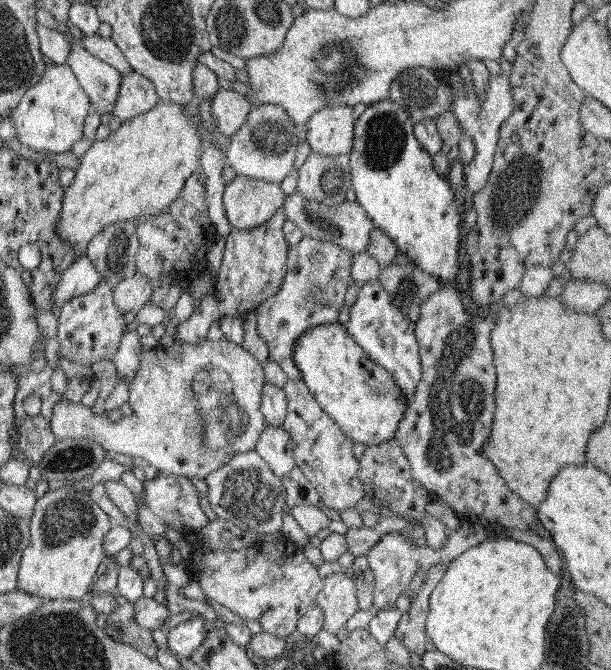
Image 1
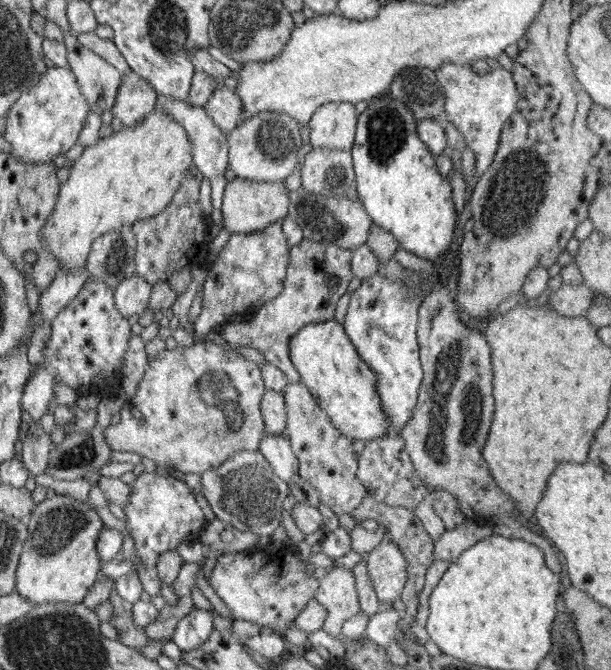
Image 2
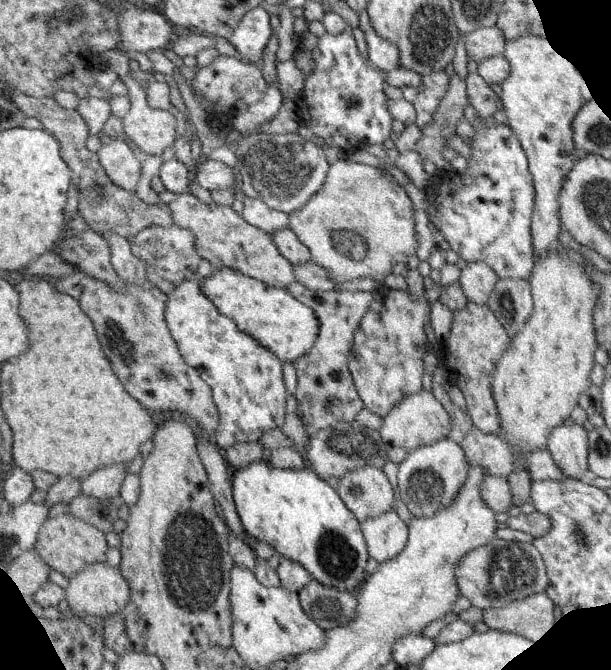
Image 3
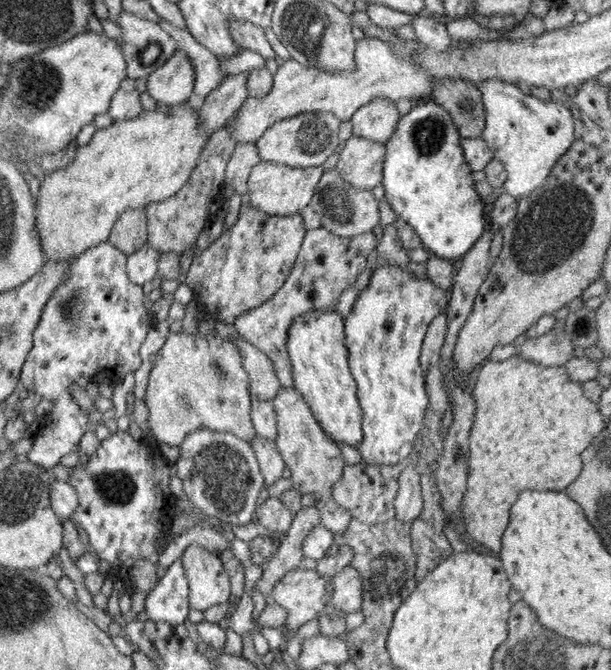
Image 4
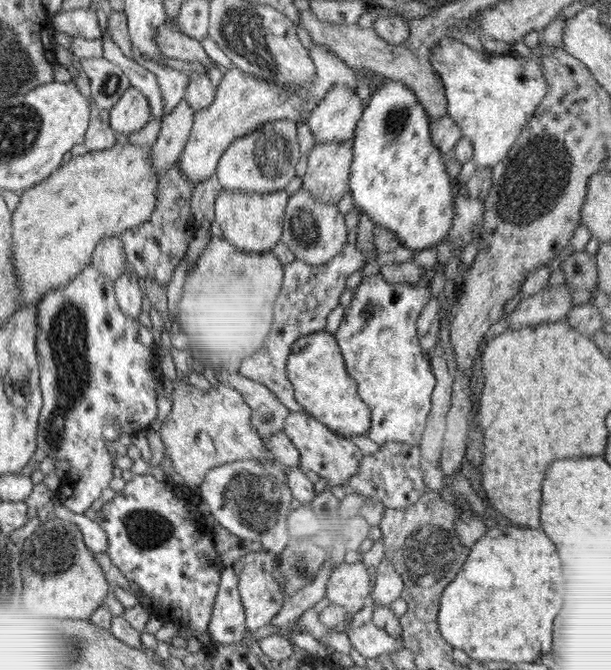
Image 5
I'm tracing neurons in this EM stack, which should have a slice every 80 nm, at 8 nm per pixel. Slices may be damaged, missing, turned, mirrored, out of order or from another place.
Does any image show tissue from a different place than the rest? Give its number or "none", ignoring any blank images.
none

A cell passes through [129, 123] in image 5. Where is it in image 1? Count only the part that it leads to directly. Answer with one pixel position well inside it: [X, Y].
[136, 96]

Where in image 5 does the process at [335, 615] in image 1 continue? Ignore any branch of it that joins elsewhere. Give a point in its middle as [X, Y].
[348, 587]

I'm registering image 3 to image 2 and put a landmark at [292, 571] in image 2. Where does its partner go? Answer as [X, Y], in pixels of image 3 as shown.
[201, 123]

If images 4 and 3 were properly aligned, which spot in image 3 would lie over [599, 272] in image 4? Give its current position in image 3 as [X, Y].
[126, 561]

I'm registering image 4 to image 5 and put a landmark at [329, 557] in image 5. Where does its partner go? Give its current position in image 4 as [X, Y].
[288, 555]

